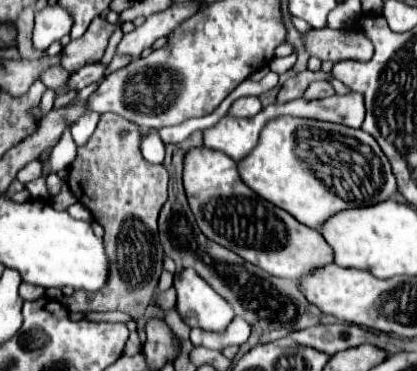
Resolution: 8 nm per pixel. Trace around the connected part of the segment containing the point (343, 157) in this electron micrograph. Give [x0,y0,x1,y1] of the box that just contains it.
[237,116,397,228]

